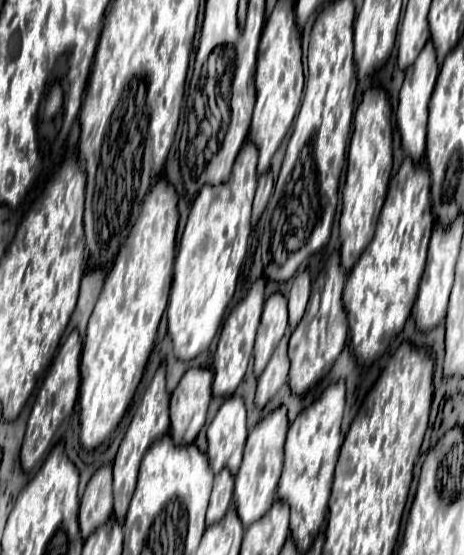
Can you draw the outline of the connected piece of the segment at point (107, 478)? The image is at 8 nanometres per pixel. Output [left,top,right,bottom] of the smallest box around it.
[79,466,113,538]

